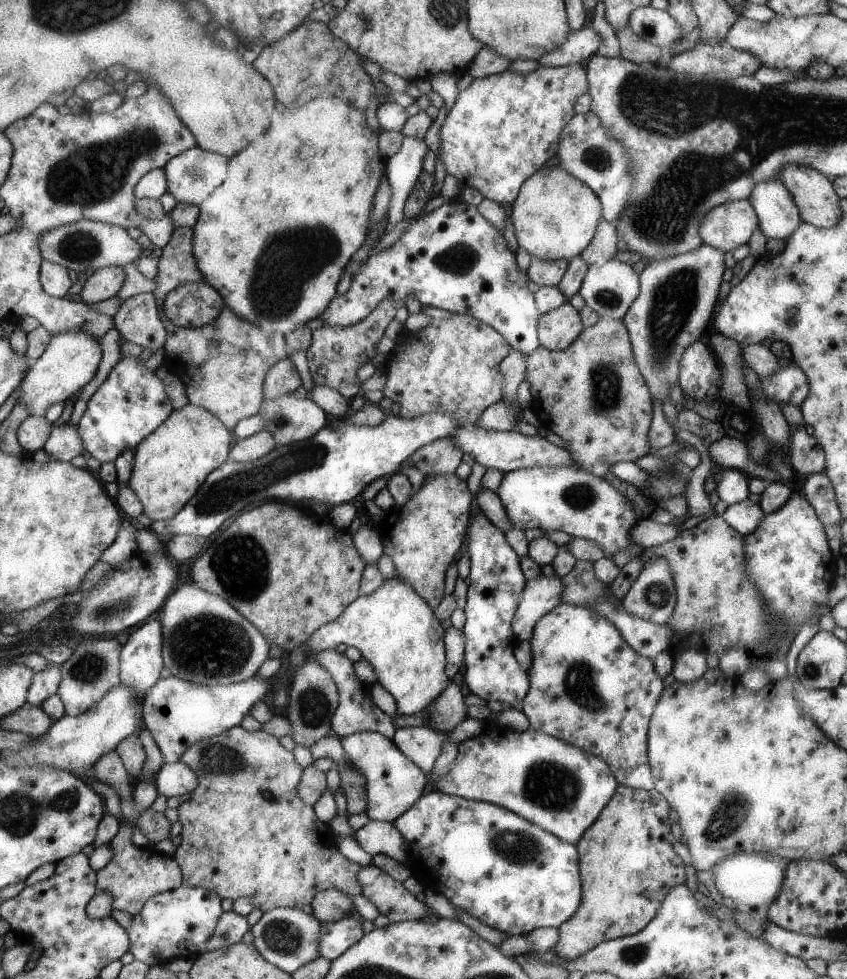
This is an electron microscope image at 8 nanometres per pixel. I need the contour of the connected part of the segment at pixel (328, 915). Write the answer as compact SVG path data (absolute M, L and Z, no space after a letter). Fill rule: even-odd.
M323 889L313 898L312 915L320 923L338 921L351 916L352 898L337 889Z

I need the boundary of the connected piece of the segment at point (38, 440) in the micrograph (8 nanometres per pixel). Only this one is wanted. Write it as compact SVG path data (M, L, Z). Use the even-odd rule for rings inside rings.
M29 415L18 430L18 439L27 455L40 456L54 426L39 415Z

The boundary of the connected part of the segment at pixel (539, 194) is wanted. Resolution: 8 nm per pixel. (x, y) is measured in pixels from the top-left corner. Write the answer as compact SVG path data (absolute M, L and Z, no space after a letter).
M558 164L541 168L530 174L529 178L522 182L518 196L514 198L507 213L513 225L518 246L524 248L531 257L541 260L569 260L579 255L590 244L594 233L597 232L598 222L602 220L601 210L601 203L594 191Z

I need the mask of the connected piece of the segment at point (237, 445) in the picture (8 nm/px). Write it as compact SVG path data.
M261 430L251 436L234 440L230 446L227 462L251 462L262 457L277 446L275 438L268 430Z

